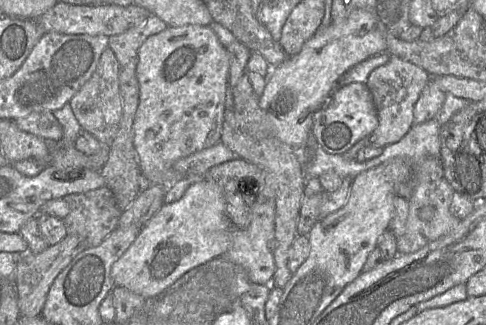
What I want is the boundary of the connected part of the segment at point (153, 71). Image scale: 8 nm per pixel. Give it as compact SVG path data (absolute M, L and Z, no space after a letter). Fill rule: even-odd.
M187 25L150 36L137 56L140 92L133 133L144 190L156 186L146 182L147 173L172 169L179 159L221 140L230 55L209 26Z

